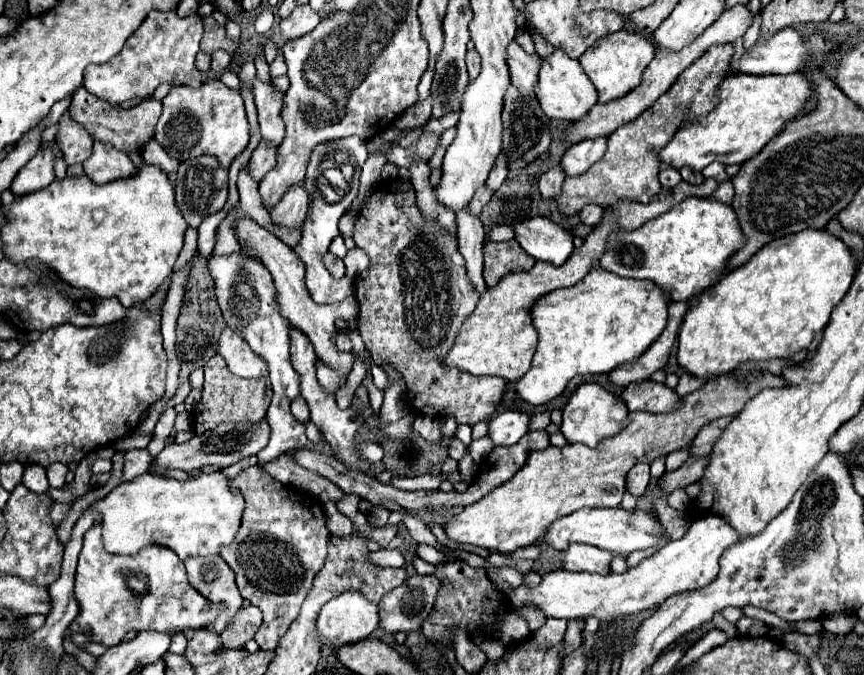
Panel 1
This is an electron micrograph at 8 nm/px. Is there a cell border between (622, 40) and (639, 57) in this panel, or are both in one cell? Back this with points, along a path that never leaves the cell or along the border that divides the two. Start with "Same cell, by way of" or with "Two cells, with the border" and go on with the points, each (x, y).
Same cell, by way of (628, 50)

